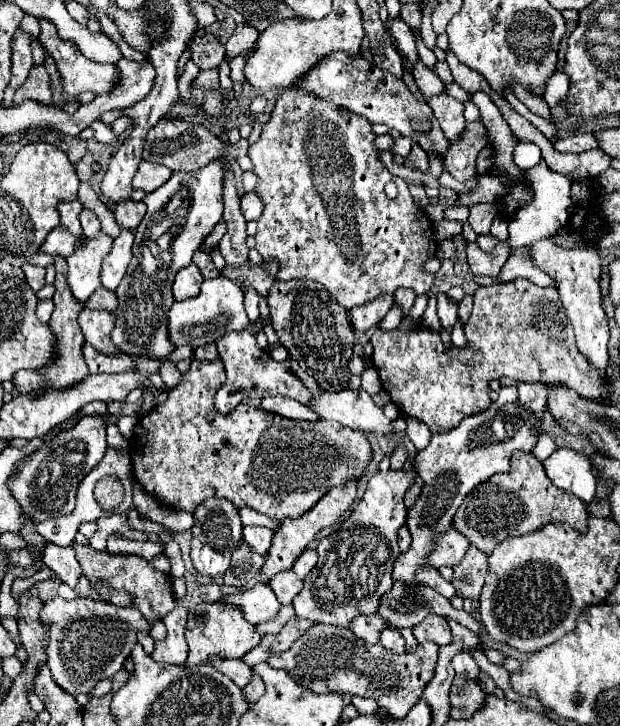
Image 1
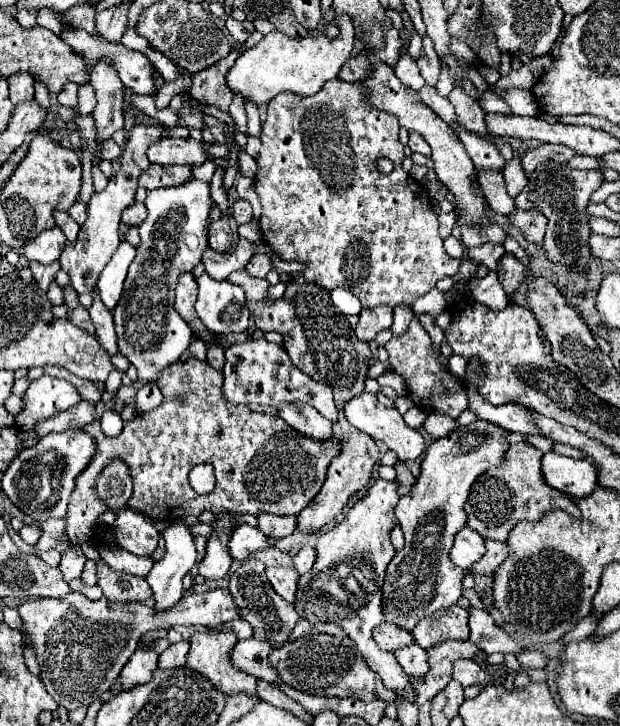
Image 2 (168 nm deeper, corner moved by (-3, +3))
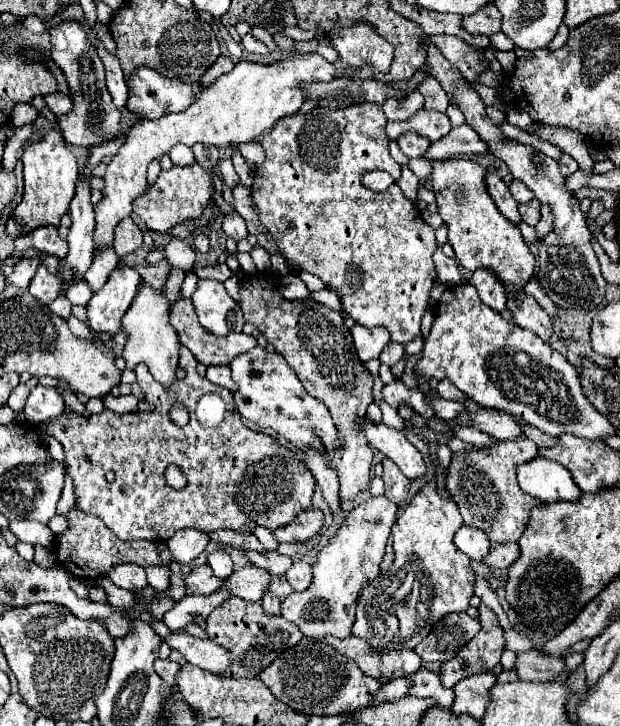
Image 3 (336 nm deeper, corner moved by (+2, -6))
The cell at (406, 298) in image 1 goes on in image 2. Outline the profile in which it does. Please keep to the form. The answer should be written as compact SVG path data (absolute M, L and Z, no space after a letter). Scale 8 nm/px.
M398 304L398 306L394 308L394 324L390 326L390 330L392 330L394 334L406 332L408 324L412 322L412 318L414 318L412 308L408 308L408 304Z

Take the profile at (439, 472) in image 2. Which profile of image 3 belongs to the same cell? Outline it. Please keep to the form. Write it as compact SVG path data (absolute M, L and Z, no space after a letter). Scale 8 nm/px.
M429 481L393 525L393 565L361 591L357 621L351 629L355 637L365 639L381 653L415 649L441 617L453 611L467 611L475 573L469 557L453 543L453 535L461 525L463 519L457 505L451 499L443 499L435 489L435 481Z

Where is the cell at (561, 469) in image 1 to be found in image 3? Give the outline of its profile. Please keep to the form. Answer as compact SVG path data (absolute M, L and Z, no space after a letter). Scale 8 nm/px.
M543 457L517 465L517 481L525 493L537 497L541 503L577 501L581 497L571 473L563 465Z

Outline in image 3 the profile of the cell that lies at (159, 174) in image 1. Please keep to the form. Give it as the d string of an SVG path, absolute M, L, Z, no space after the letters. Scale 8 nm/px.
M199 163L187 167L171 167L169 171L163 171L159 175L157 183L147 193L137 197L137 201L133 203L133 213L139 215L149 229L163 233L165 229L171 229L189 219L199 219L203 215L203 209L211 201L213 189L215 185L211 175Z

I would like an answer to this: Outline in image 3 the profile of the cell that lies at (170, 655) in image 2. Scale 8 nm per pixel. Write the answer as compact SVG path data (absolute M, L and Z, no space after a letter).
M157 659L155 661L155 671L163 677L163 681L167 681L169 685L175 685L175 677L177 677L179 665L169 661L169 659Z

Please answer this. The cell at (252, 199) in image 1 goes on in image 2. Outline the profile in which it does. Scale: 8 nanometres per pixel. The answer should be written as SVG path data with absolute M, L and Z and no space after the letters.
M236 200L232 206L232 216L236 218L238 224L250 222L252 220L252 206L248 200Z

